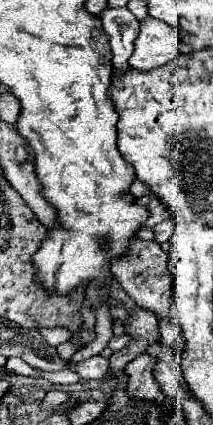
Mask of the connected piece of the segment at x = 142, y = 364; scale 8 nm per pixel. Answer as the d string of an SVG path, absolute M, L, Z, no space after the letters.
M141 354L133 362L129 362L125 370L129 374L129 384L125 392L133 400L159 402L163 408L167 408L167 398L163 398L159 386L155 386L153 366L155 366L155 358L149 354Z

